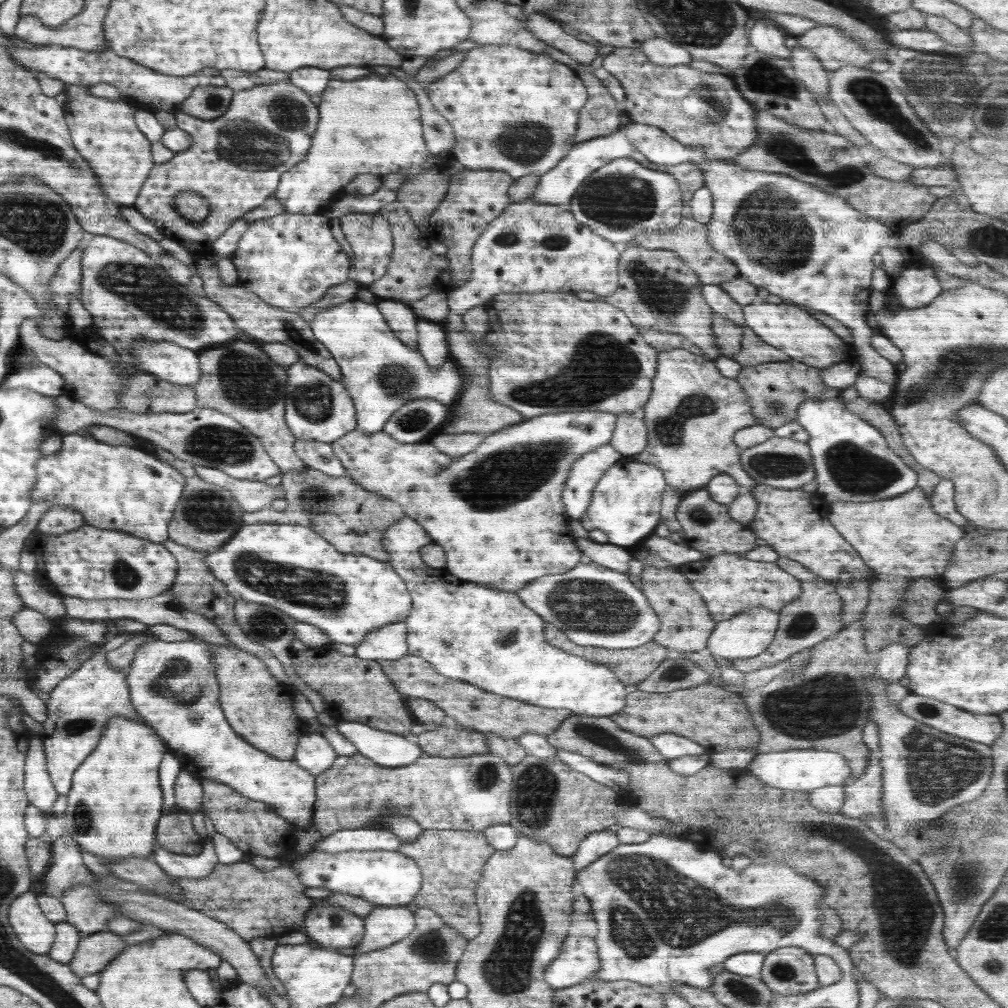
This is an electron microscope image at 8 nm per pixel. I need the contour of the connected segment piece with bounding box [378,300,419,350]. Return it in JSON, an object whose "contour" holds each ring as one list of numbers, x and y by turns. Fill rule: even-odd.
{"contour":[[380,302,378,304,380,314,384,316,384,320,388,322,389,330,394,330,394,334,398,334,398,338,402,342,406,342,406,346,410,346,412,350,419,350,418,330,417,330,417,316,408,310,406,304,400,302]]}

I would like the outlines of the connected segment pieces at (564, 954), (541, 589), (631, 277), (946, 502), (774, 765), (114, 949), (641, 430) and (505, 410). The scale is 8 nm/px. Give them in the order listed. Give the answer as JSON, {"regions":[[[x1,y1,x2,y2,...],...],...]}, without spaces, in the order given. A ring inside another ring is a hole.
{"regions":[[[568,936,562,952,546,968,544,981,555,989,586,982,600,969,596,942,588,936]],[[580,562,564,574,537,578,514,593,545,622,557,626,580,646,636,648,652,641,661,625,637,581,596,563]],[[630,246,621,249,617,270,618,289,612,295,602,297,580,290,575,296,586,302,601,301,616,306,641,331,651,329,682,336,698,346,705,359,714,361,721,356,711,332,714,312,704,301,698,276,685,266,682,258,670,250]],[[941,479,941,481,934,486,934,494,927,498,934,512,942,515,942,518,947,518,950,522,954,522,956,526,963,527,965,532,970,531,972,528,971,526,967,526,967,518,963,517,962,514,956,510,954,496,954,483,950,482,950,479]],[[789,749,781,752,758,754,746,768,763,784,786,791,810,792,833,785,845,787,852,775,848,762,838,754,838,751,822,749]],[[110,931,92,933,80,939,68,965,81,977,100,973,126,946,122,935]],[[628,412,616,415,616,426,609,444,624,458,640,454,648,446,648,432,641,416]],[[476,306,471,310,466,311,462,315,463,328,455,330,454,328,444,327,446,343,448,344,449,356,458,364,458,370,462,374,464,380,464,388,462,393,457,396,453,404,452,415,446,425,440,429,439,434,462,434,462,433,490,433,498,432,512,424,524,422,522,414,516,410,508,408,506,405,500,405,500,402,494,402,490,395,490,369,486,355,480,353,478,344,481,339,487,335,488,329,488,314,483,306]]]}

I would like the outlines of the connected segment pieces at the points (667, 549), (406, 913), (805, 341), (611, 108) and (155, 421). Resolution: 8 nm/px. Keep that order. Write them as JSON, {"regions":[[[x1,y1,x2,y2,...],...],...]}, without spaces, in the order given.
{"regions":[[[652,534,644,542,639,544,642,550,648,550,652,554,658,554,662,560,674,566,682,566,688,562,695,562,704,557,699,550,688,548,684,542,678,544,666,538]],[[406,905,377,906,364,918,364,937,356,943,355,956,396,944,414,930,414,912]],[[755,301,753,304,744,305,742,312,745,327,750,328,763,342,780,349,794,360,820,370,840,362,854,361,856,353,853,344,846,344,830,328,820,324,820,320,796,306]],[[578,64,575,70,585,84,587,100,578,113,578,129,574,143,606,136,619,128,622,107,593,75,593,71,591,67,582,64]],[[62,396,56,398,57,416,54,423,63,435,78,433,90,425,109,426,117,428,132,436,149,439,152,443,174,454,178,460,195,466,214,467,240,480,263,481,266,478,281,474,280,467,274,463,264,450,260,439,246,430,234,418,221,414,210,408,196,408,185,414,161,413,139,414,122,410,108,410,100,413,91,410,82,402]]]}

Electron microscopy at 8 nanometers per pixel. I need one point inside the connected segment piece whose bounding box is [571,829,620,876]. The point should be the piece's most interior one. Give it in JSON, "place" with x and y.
{"place":[596,844]}

